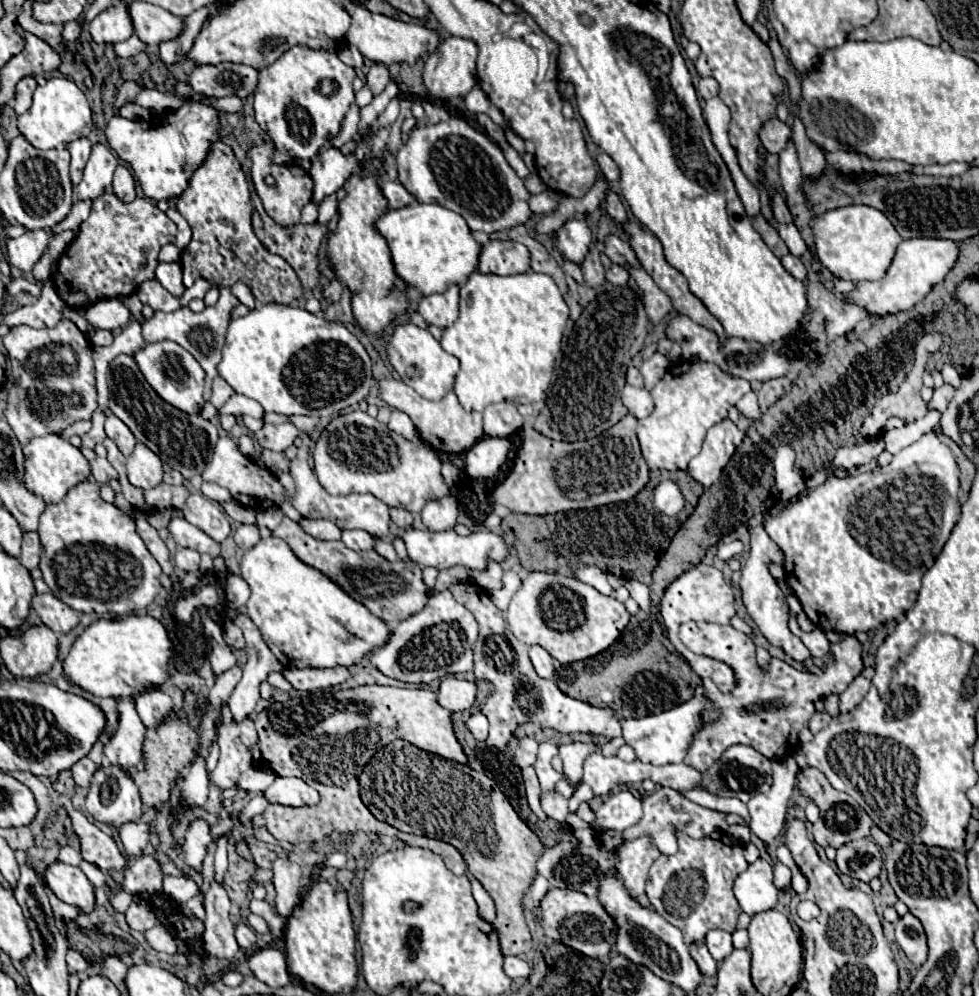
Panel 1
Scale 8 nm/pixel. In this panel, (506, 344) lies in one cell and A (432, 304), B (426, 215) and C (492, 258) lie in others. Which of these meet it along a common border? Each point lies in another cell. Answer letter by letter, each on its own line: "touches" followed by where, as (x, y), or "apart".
A: touches (457, 309)
B: touches (468, 277)
C: touches (503, 275)

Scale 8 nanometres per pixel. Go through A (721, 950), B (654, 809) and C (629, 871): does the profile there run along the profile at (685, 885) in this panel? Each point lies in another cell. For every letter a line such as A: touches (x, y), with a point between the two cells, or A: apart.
A: touches (716, 928)
B: touches (677, 841)
C: touches (647, 880)

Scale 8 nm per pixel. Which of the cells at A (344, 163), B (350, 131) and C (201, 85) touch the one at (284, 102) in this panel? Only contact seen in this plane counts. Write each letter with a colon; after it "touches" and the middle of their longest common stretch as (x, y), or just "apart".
A: touches (319, 151)
B: touches (341, 124)
C: touches (256, 83)

